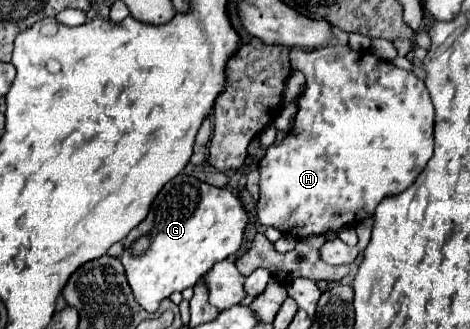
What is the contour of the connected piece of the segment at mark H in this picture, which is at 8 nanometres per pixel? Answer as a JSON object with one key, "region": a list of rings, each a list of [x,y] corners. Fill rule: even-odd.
{"region":[[[325,46],[319,50],[291,50],[291,66],[293,70],[301,70],[307,78],[305,92],[299,98],[299,110],[297,110],[297,122],[293,122],[291,132],[279,146],[269,146],[265,158],[259,162],[259,174],[261,174],[261,194],[257,202],[257,218],[265,226],[273,226],[285,234],[303,238],[311,234],[325,234],[325,232],[339,232],[343,226],[359,224],[361,220],[373,216],[377,204],[389,196],[403,192],[423,170],[427,160],[433,156],[433,104],[429,98],[429,92],[425,88],[425,82],[419,80],[413,72],[397,68],[391,60],[377,58],[373,52],[355,52],[349,46]]]}

